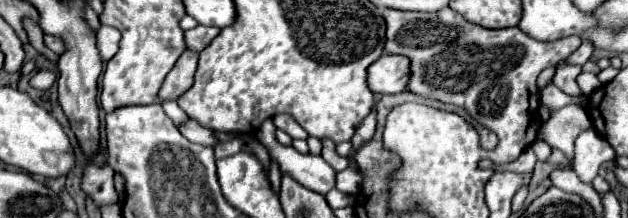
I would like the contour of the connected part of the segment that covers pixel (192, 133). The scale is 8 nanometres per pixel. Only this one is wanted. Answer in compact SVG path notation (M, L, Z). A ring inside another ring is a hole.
M188 120L184 126L180 126L180 132L182 132L190 142L198 142L198 144L204 144L204 146L210 146L210 148L214 148L214 146L220 142L218 138L214 138L214 132L212 132L212 130L200 126L200 124L194 122L194 120Z

